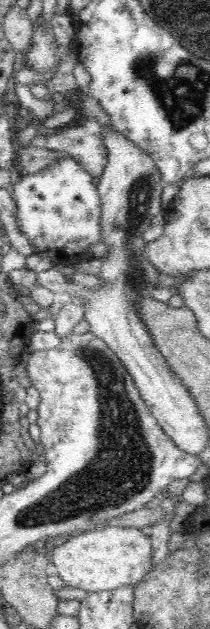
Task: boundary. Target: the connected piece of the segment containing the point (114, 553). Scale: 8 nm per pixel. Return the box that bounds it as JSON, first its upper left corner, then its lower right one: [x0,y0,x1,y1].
[51,524,152,593]

